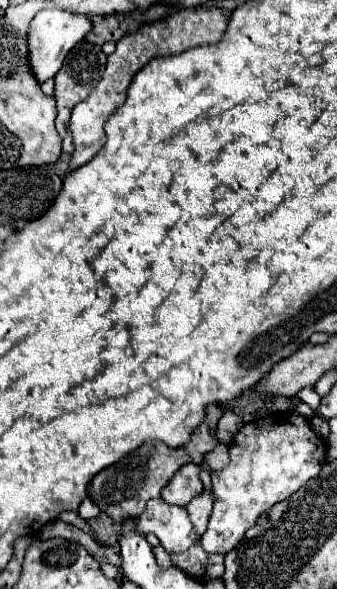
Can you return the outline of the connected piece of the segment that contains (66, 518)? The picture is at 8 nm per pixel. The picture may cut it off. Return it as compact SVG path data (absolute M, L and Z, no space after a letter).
M61 512L59 518L61 518L63 522L67 522L67 524L73 524L73 526L81 528L83 532L89 532L89 530L87 530L87 522L79 516L79 512Z

